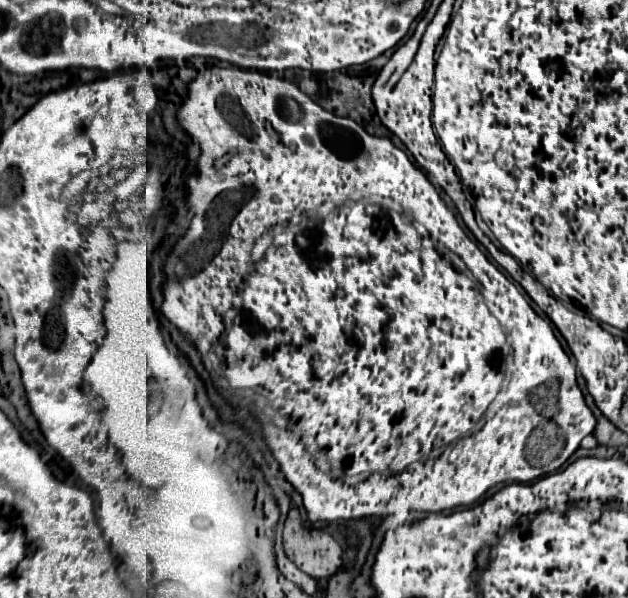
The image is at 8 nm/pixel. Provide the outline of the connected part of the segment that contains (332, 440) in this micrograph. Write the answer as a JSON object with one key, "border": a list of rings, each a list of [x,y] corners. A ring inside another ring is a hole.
{"border":[[[208,68],[194,78],[188,86],[188,98],[182,104],[178,112],[178,120],[182,128],[196,138],[196,142],[202,148],[202,156],[198,160],[198,178],[188,180],[188,202],[194,212],[190,220],[190,228],[186,236],[174,246],[174,252],[170,254],[168,270],[166,270],[166,286],[164,286],[164,304],[162,312],[164,316],[170,316],[174,324],[190,338],[194,340],[196,348],[200,348],[202,340],[212,340],[212,344],[218,342],[218,338],[224,332],[224,316],[234,308],[236,294],[240,284],[244,282],[244,276],[248,276],[248,284],[242,290],[242,308],[240,314],[234,318],[222,348],[224,352],[224,363],[221,365],[216,376],[212,377],[213,384],[223,385],[223,377],[228,378],[227,388],[218,388],[221,393],[232,402],[233,406],[242,406],[244,402],[258,406],[270,406],[270,409],[256,409],[262,419],[265,414],[265,423],[272,423],[279,428],[287,428],[289,419],[292,424],[298,424],[302,432],[316,434],[318,446],[328,450],[328,456],[332,462],[340,462],[344,472],[348,476],[368,472],[368,476],[358,484],[346,484],[342,478],[332,478],[330,474],[320,472],[314,466],[314,458],[306,452],[302,440],[298,434],[282,432],[278,430],[276,442],[274,442],[274,456],[280,462],[280,470],[284,472],[284,478],[302,494],[304,506],[308,510],[308,520],[340,520],[340,518],[364,518],[364,516],[388,516],[400,510],[420,510],[420,512],[442,512],[456,506],[470,506],[482,498],[482,494],[500,484],[500,482],[532,482],[540,478],[542,474],[556,472],[576,450],[584,436],[588,436],[594,426],[596,418],[586,406],[582,392],[576,384],[576,370],[566,352],[562,350],[560,342],[556,340],[552,328],[548,322],[544,322],[528,304],[524,294],[515,282],[506,278],[472,242],[464,230],[460,228],[456,216],[446,208],[436,188],[430,184],[426,174],[416,168],[410,158],[396,148],[388,138],[370,136],[362,126],[358,126],[350,118],[340,118],[328,110],[324,110],[320,104],[310,100],[298,85],[285,78],[268,76],[262,72],[250,72],[242,68]],[[374,202],[400,202],[400,208],[384,208],[382,204]],[[274,226],[282,226],[284,232],[276,234],[272,240],[272,246],[266,250],[264,258],[260,262],[252,262],[252,248],[256,240],[270,232]],[[444,348],[456,348],[456,352],[450,356],[450,364],[444,368]],[[514,356],[516,372],[512,372],[510,384],[508,384],[508,396],[504,400],[496,400],[506,358]],[[488,406],[492,406],[490,418],[484,422],[480,430],[474,430],[474,420],[480,418]],[[436,446],[442,446],[442,452],[432,458],[432,450]]]}

